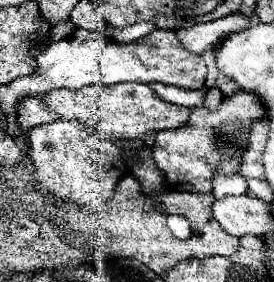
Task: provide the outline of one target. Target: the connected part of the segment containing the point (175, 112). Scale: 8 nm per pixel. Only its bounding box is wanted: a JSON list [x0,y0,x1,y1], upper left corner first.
[42,82,192,140]

